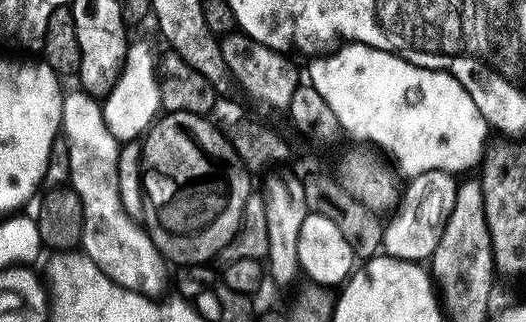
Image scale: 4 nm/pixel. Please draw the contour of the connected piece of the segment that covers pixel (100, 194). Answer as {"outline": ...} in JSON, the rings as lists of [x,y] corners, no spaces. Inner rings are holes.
{"outline":[[[84,90],[68,91],[63,98],[63,123],[61,132],[65,138],[68,152],[70,187],[79,193],[83,203],[83,238],[82,251],[98,266],[105,275],[134,292],[144,292],[146,296],[158,297],[159,292],[167,284],[168,261],[160,255],[157,246],[151,240],[151,234],[136,217],[127,213],[127,208],[121,202],[117,166],[119,165],[119,149],[121,144],[109,132],[103,117],[103,105],[96,97]]]}

